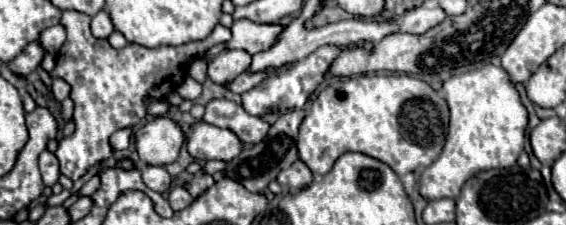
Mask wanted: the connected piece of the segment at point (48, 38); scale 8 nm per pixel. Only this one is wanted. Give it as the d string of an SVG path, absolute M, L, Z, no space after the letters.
M60 24L58 26L52 26L52 28L48 28L48 30L42 32L40 42L46 48L46 52L58 54L58 50L62 48L62 44L66 42L66 30Z

